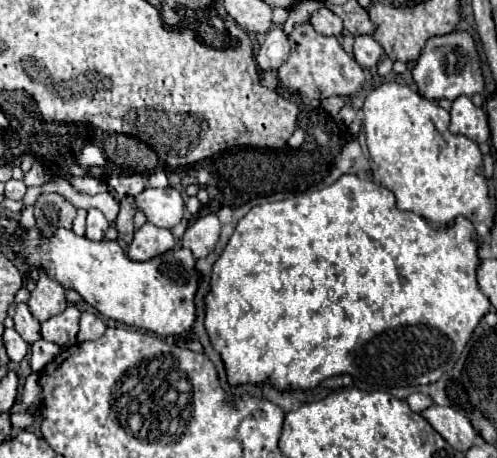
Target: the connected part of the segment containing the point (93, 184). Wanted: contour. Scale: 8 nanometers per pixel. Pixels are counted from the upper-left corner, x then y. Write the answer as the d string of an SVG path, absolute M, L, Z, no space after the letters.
M67 176L67 180L69 180L77 190L81 190L81 192L85 192L85 194L91 194L91 196L109 192L107 184L105 184L103 180L99 180L99 178L93 178L93 176L81 176L81 178Z

